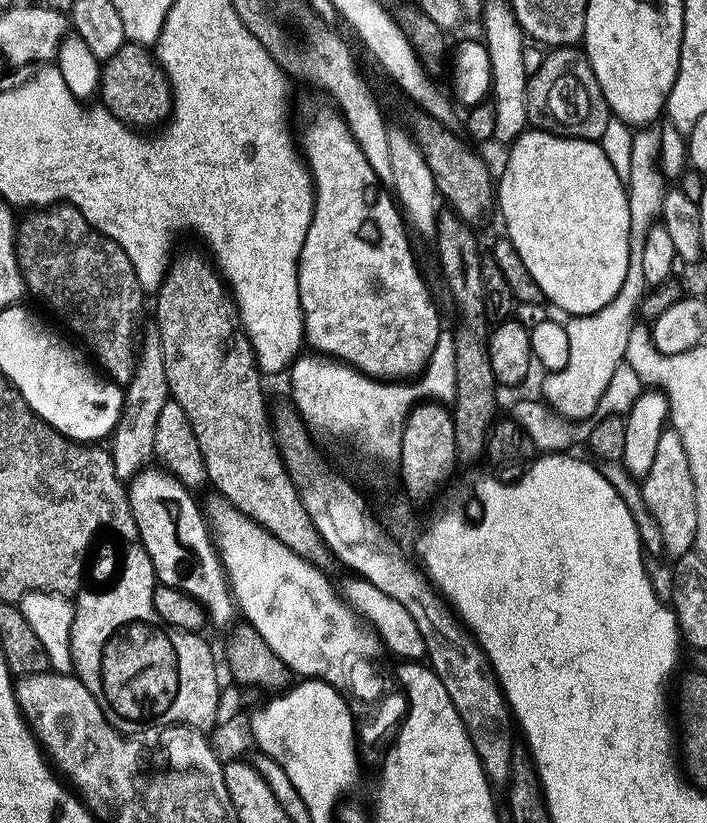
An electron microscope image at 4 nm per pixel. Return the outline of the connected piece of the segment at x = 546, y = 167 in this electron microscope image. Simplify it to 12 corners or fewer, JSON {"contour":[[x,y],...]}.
{"contour":[[529,130],[498,212],[569,317],[630,270],[625,181],[594,140]]}

